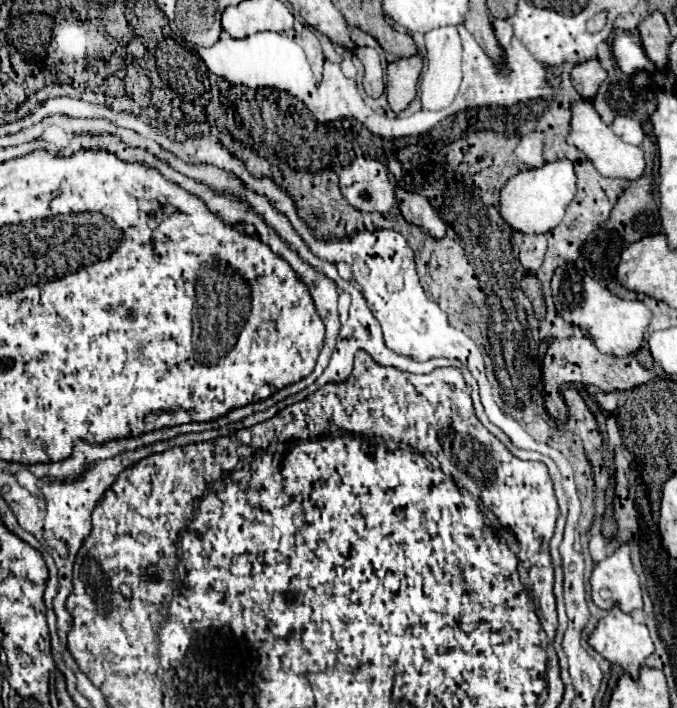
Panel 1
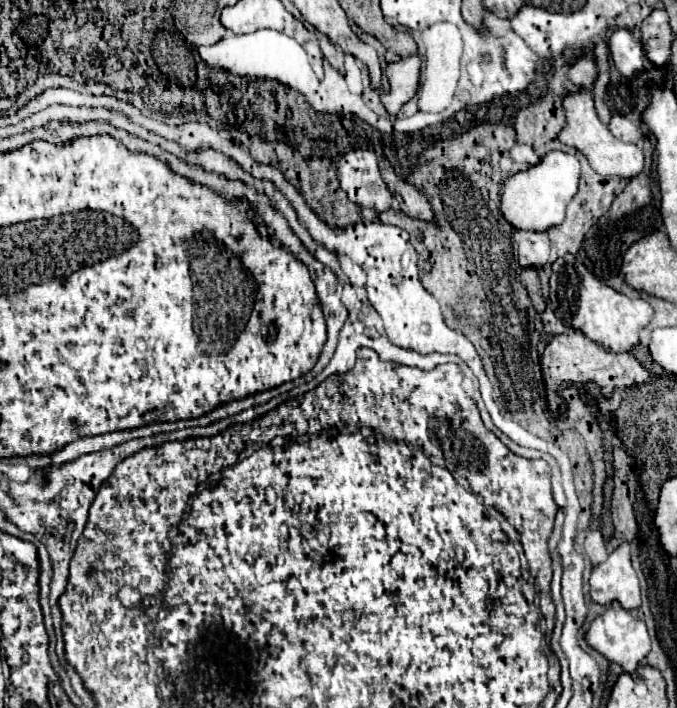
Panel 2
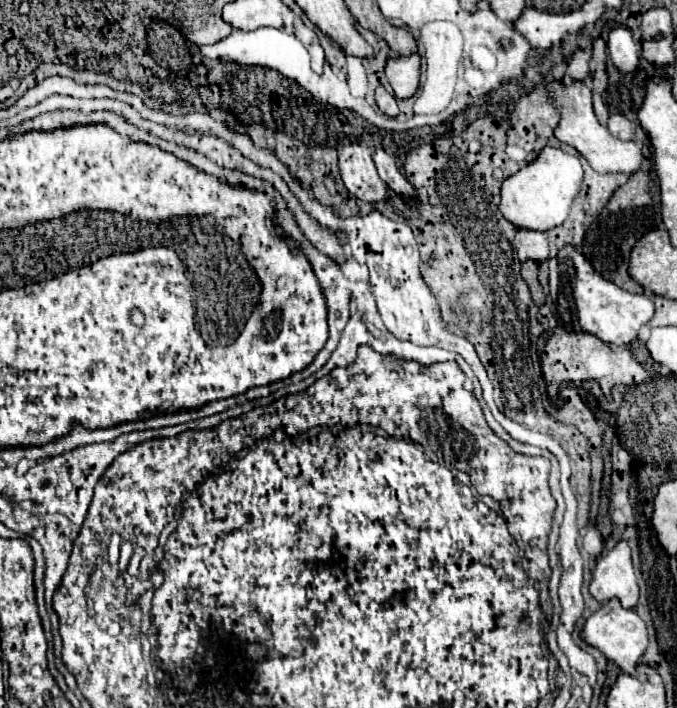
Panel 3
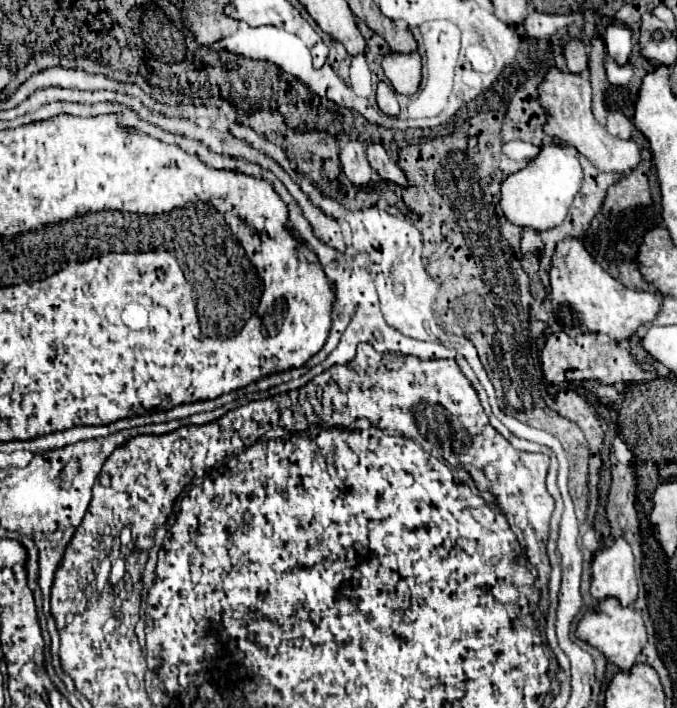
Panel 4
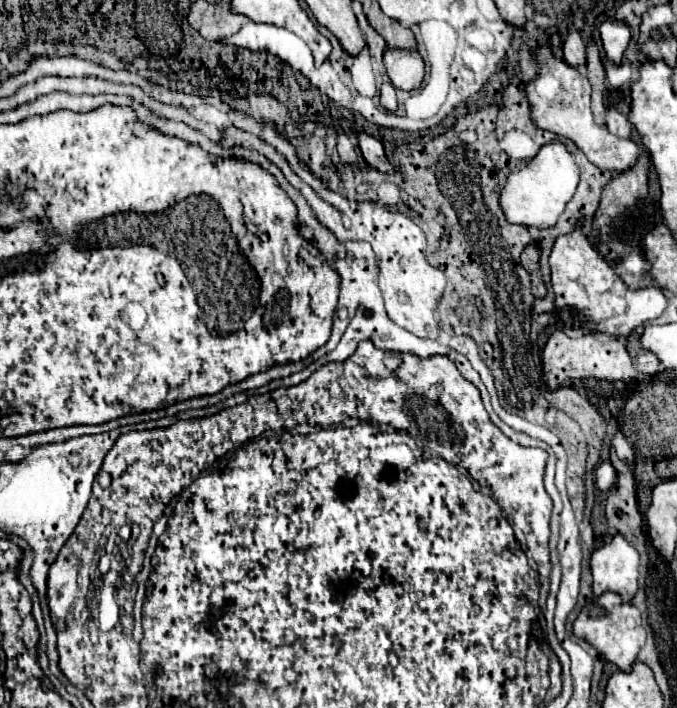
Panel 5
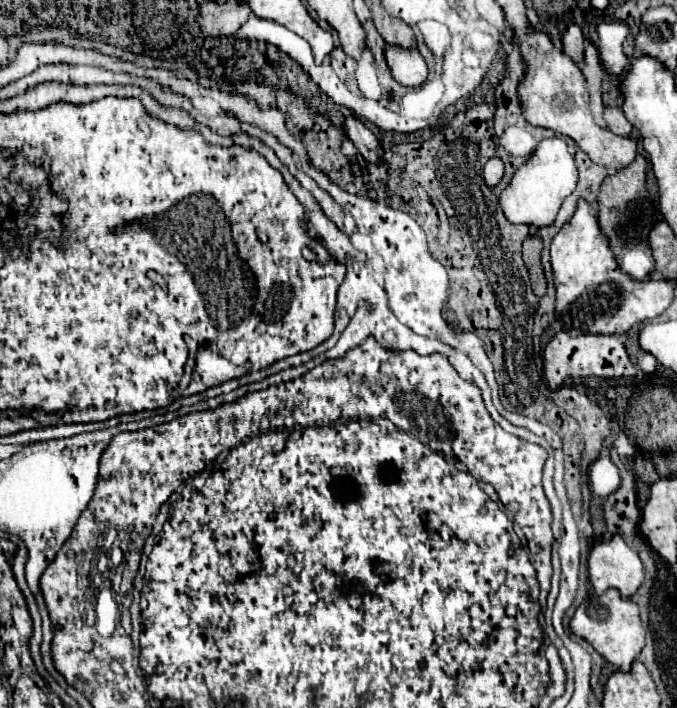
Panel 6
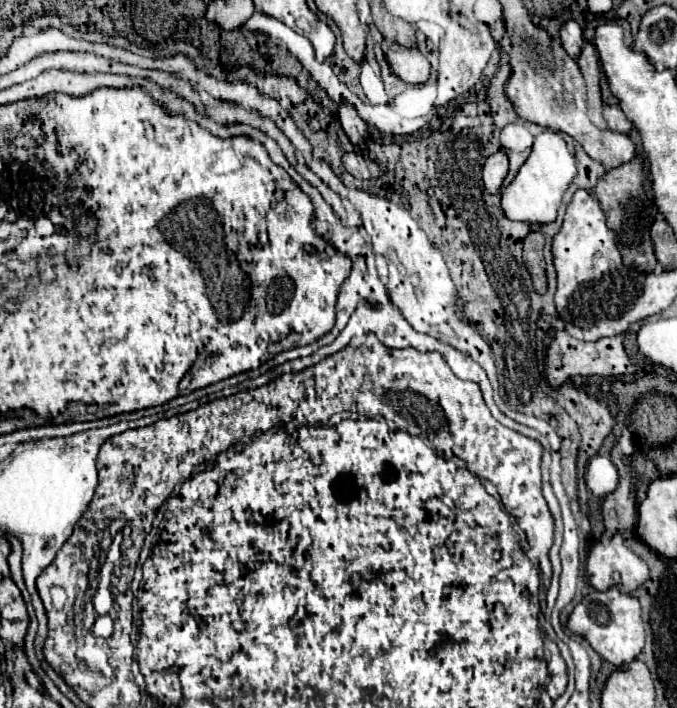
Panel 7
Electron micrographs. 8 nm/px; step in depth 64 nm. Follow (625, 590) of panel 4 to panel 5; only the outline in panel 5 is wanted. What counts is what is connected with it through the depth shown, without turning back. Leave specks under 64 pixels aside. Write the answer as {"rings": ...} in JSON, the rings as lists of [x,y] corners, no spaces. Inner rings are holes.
{"rings":[[[614,536],[610,544],[596,548],[590,560],[590,568],[594,576],[592,580],[594,596],[602,596],[604,592],[616,592],[618,596],[622,596],[624,602],[630,602],[634,598],[638,590],[638,552],[622,536]]]}

